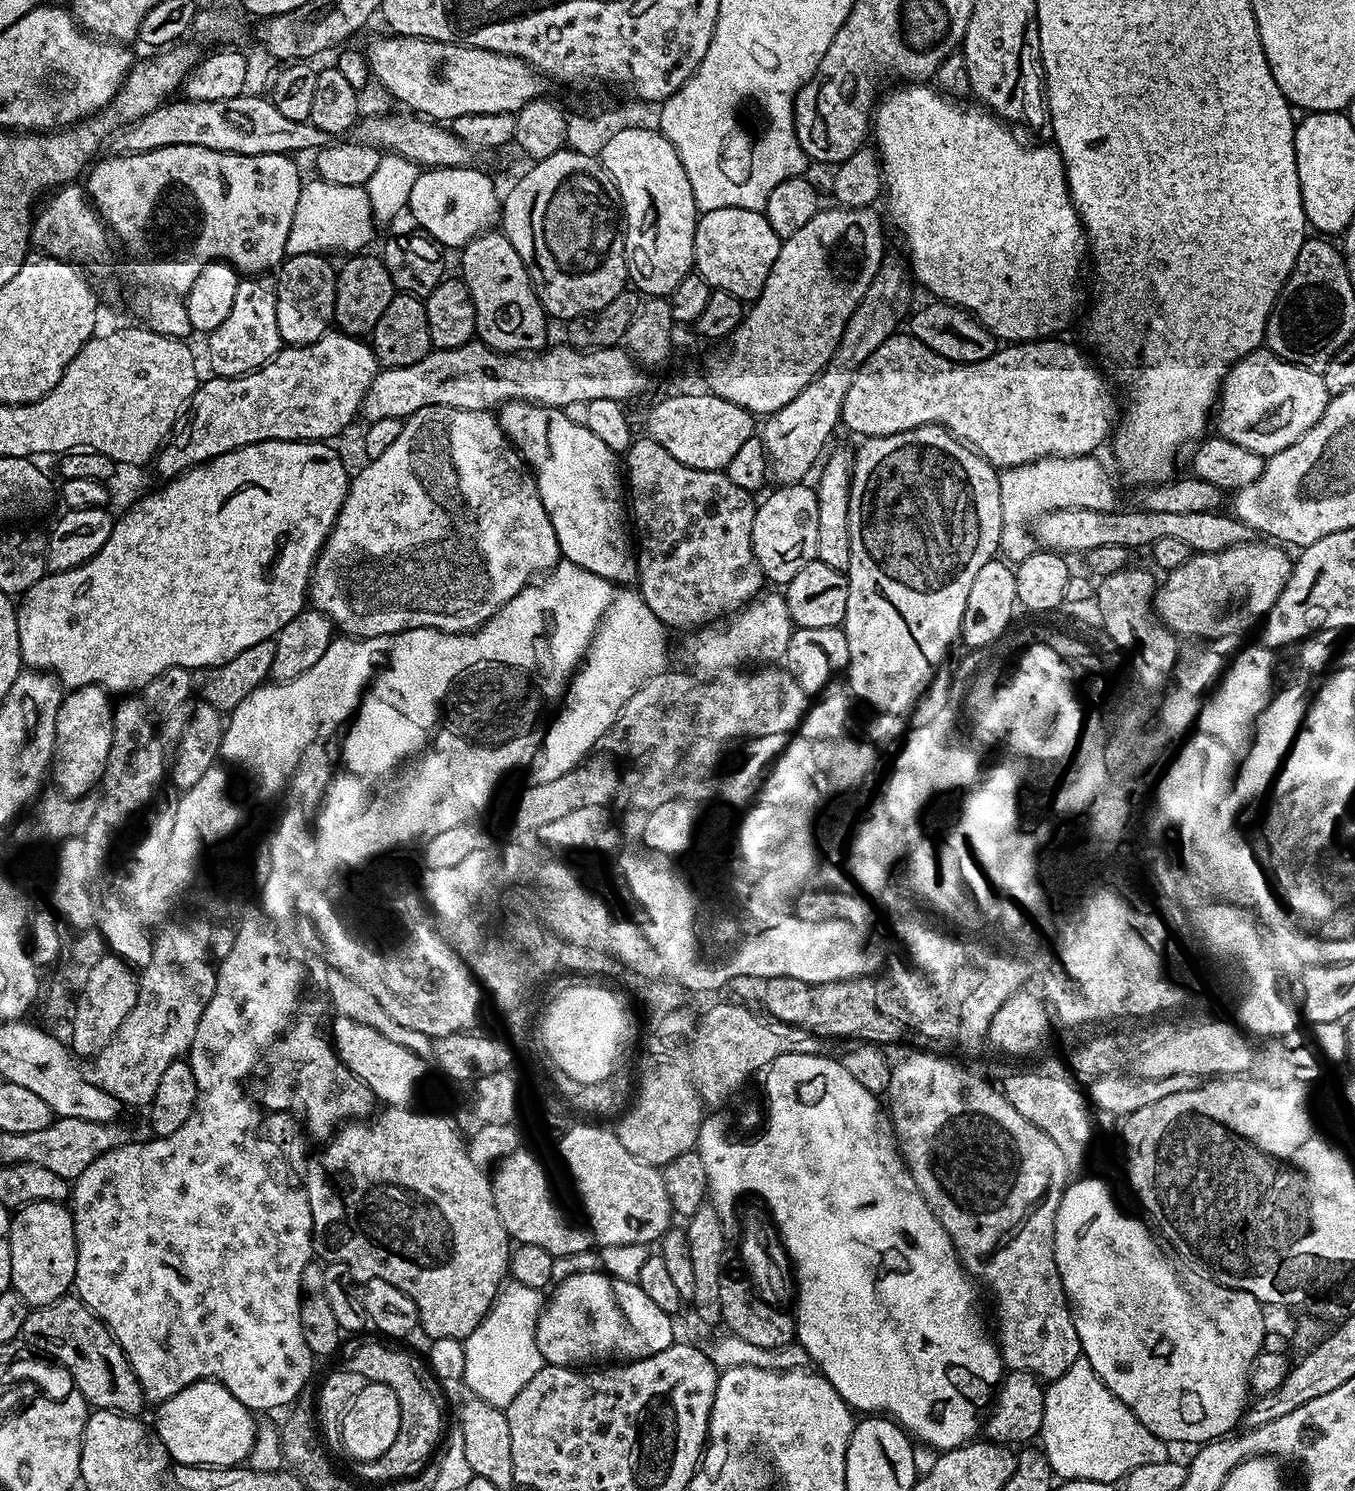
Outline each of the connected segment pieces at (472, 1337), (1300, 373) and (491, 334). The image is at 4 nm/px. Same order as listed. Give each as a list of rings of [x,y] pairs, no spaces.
[[[508,1282],[501,1287],[496,1301],[493,1302],[484,1320],[474,1329],[469,1336],[465,1336],[462,1343],[464,1345],[464,1375],[463,1383],[468,1383],[468,1388],[473,1397],[493,1404],[496,1408],[507,1409],[508,1403],[538,1374],[538,1370],[545,1367],[545,1360],[539,1353],[536,1345],[536,1323],[538,1323],[542,1300],[541,1289],[522,1286],[515,1282]]]
[[[1261,346],[1237,360],[1224,375],[1214,409],[1214,428],[1230,442],[1267,458],[1298,442],[1322,418],[1329,399],[1326,382],[1317,369],[1286,362]]]
[[[503,231],[483,232],[464,245],[459,256],[460,268],[464,271],[462,279],[474,302],[479,343],[488,345],[495,352],[509,354],[535,354],[541,351],[549,343],[550,320],[536,296],[522,258],[518,258],[518,250],[510,246]]]

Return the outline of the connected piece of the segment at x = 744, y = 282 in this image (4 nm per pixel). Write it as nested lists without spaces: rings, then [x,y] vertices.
[[[723,208],[703,213],[696,221],[694,234],[694,268],[707,284],[718,290],[726,290],[726,294],[734,294],[745,302],[755,301],[760,291],[766,286],[766,278],[774,266],[774,258],[778,258],[782,241],[764,217],[763,212],[742,210],[741,208]]]

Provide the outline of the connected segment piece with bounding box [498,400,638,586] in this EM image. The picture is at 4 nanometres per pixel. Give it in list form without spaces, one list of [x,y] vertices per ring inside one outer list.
[[[511,400],[509,404],[500,405],[498,419],[500,429],[508,435],[508,441],[516,447],[536,477],[538,494],[542,498],[542,506],[546,506],[546,514],[550,514],[561,557],[574,562],[574,566],[582,566],[582,570],[590,570],[590,574],[598,574],[598,578],[631,585],[637,579],[638,569],[636,554],[630,543],[626,480],[617,453],[612,452],[610,446],[603,444],[596,435],[590,434],[586,425],[570,422],[558,408],[547,408],[544,404],[532,404],[528,400]]]

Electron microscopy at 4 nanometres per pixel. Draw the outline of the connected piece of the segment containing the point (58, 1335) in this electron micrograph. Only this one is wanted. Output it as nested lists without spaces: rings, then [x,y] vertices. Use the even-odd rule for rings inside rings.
[[[65,1294],[54,1302],[33,1307],[22,1336],[37,1353],[51,1358],[65,1373],[72,1375],[70,1380],[75,1391],[88,1399],[93,1409],[136,1416],[146,1407],[144,1392],[120,1343],[112,1337],[108,1325],[75,1295]]]

